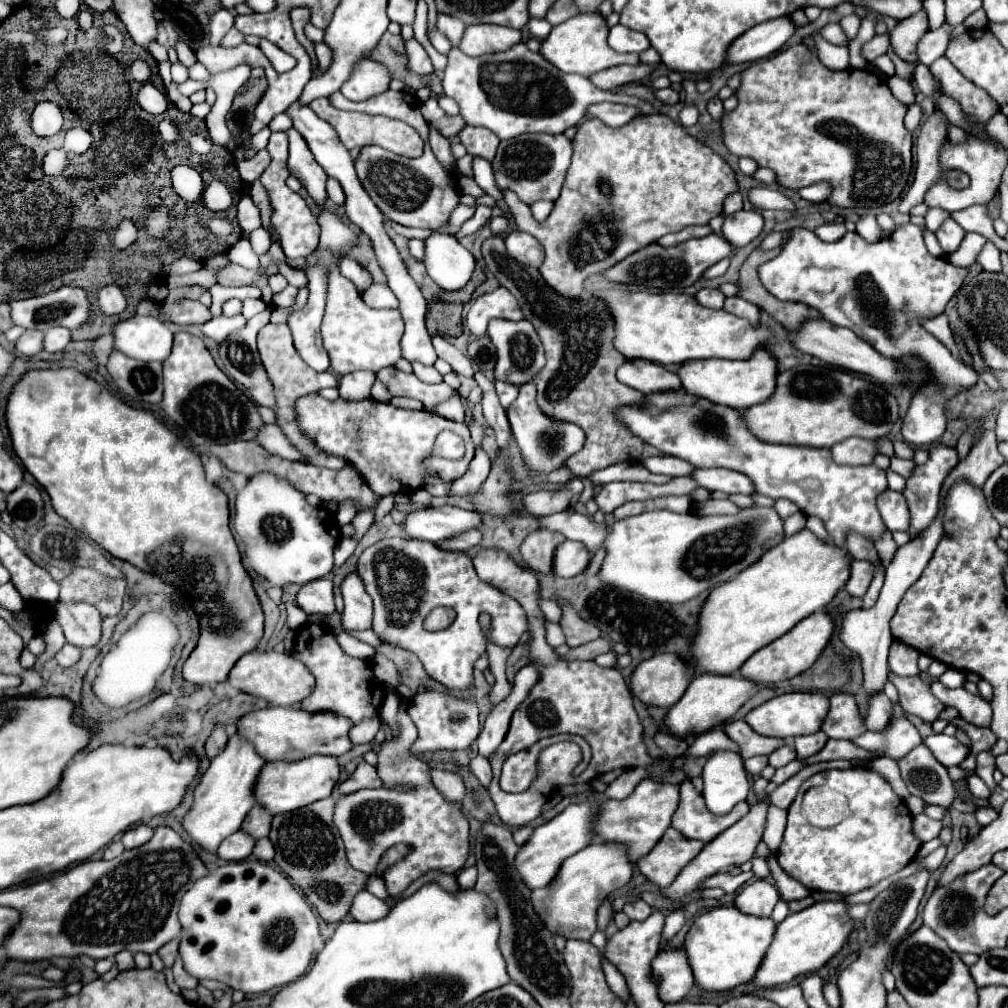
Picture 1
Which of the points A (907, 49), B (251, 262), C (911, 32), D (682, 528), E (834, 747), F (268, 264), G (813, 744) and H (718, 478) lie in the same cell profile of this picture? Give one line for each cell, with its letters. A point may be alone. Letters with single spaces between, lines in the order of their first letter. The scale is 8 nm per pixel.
A C
B
D
E
F
G
H

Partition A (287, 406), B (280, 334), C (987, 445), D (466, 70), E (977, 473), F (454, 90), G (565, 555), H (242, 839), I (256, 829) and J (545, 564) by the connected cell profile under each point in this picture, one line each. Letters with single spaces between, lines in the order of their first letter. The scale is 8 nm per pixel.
A B
C E
D F
G
H
I
J

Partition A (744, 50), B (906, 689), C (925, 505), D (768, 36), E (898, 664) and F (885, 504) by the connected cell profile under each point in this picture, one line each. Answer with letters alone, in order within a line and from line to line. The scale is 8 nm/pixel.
A D
B
C
E
F

